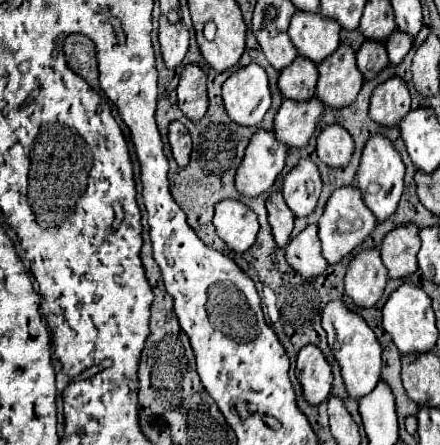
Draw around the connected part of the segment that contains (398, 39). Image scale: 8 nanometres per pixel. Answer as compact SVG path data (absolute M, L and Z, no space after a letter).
M394 31L388 41L386 41L386 47L388 47L388 59L390 59L390 65L400 65L402 59L406 57L406 53L410 51L412 47L412 37L406 35L406 33L400 33L400 31Z

